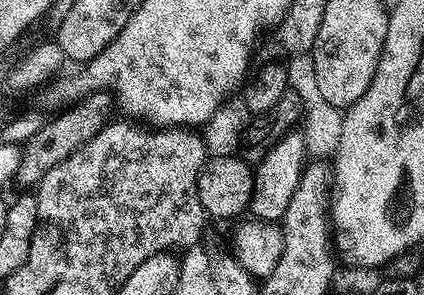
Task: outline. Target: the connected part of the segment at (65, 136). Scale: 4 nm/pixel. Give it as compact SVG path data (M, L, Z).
M96 92L88 95L78 104L58 113L52 122L51 119L44 121L40 130L22 147L17 175L18 184L20 182L25 186L23 188L38 187L41 179L49 172L49 168L61 164L61 160L65 160L73 152L77 152L79 146L93 140L93 136L97 136L97 132L101 132L101 128L106 126L109 121L109 115L107 115L109 104L111 105L109 94Z

